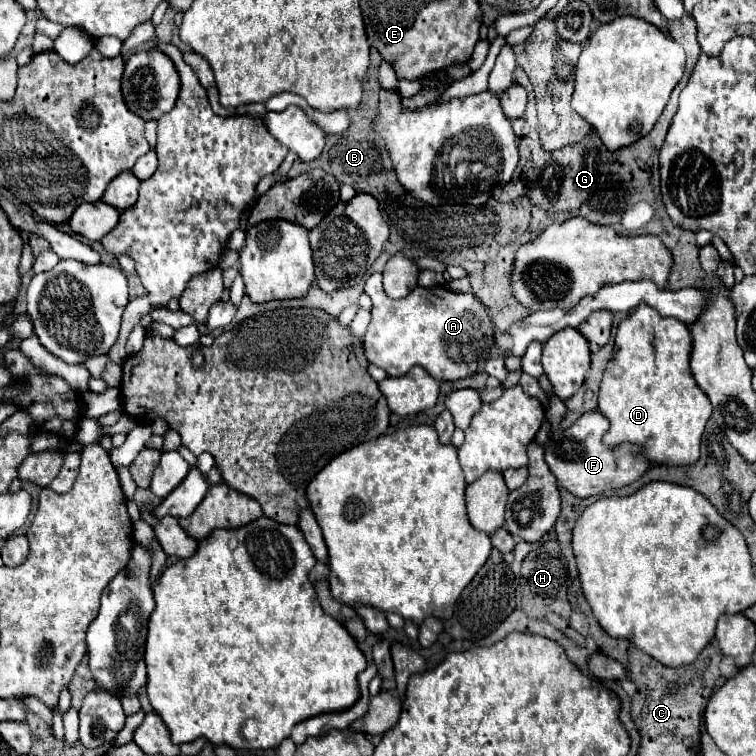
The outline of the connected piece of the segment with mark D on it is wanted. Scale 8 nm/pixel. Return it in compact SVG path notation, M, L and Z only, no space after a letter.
M639 303L633 315L621 321L615 335L615 349L603 371L599 387L599 411L609 419L611 427L603 437L605 447L637 445L639 453L653 465L691 465L699 459L701 435L711 417L711 403L695 383L689 371L691 335L687 325L675 317L663 317L647 303Z

